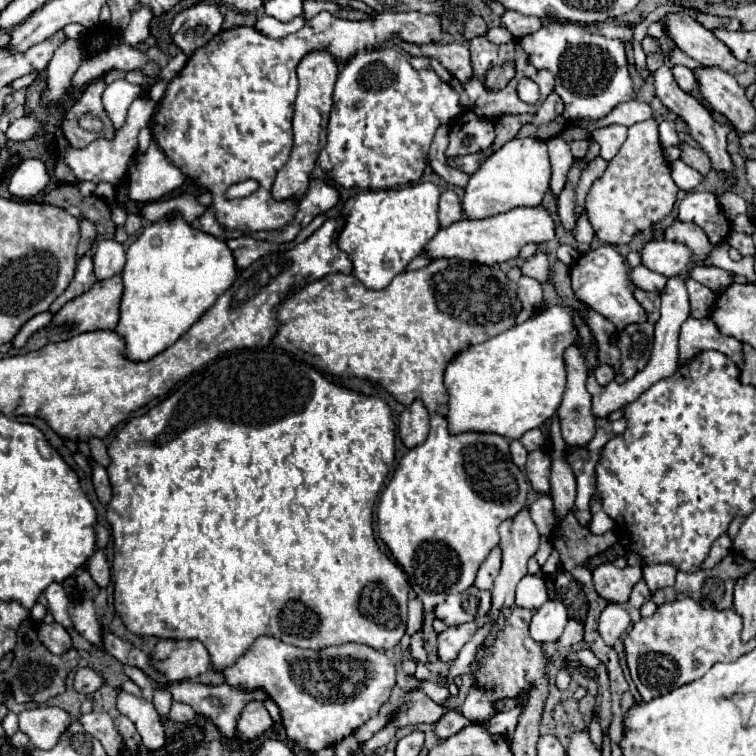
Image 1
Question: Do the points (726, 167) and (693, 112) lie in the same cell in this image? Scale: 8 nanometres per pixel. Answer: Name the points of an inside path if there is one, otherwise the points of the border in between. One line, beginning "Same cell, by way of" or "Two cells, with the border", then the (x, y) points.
Same cell, by way of (712, 144)

